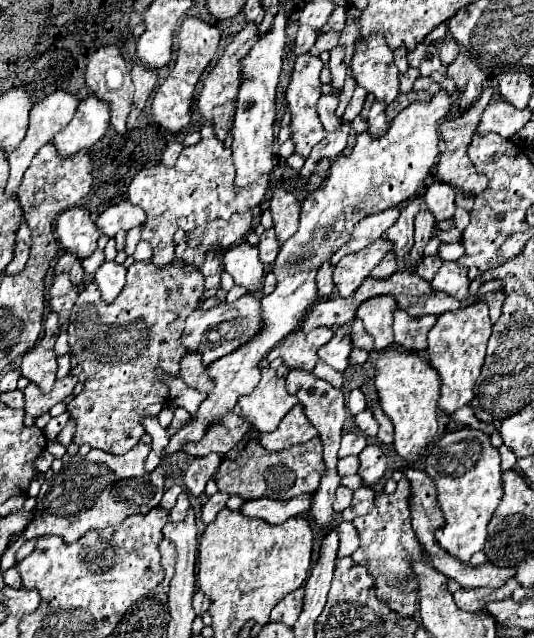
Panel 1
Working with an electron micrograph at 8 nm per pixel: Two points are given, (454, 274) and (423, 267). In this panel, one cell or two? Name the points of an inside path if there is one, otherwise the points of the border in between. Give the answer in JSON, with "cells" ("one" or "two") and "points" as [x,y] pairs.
{"cells":"two","points":[[431,282],[435,278],[435,275],[437,274],[439,267],[441,267],[441,265],[443,264],[443,260]]}

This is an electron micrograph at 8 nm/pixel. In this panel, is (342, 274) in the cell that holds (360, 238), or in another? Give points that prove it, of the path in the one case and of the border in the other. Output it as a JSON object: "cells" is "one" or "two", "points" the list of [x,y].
{"cells":"two","points":[[334,266],[345,255],[355,254],[359,251],[365,250],[365,247],[368,247],[371,243],[374,243],[377,239],[382,238]]}

